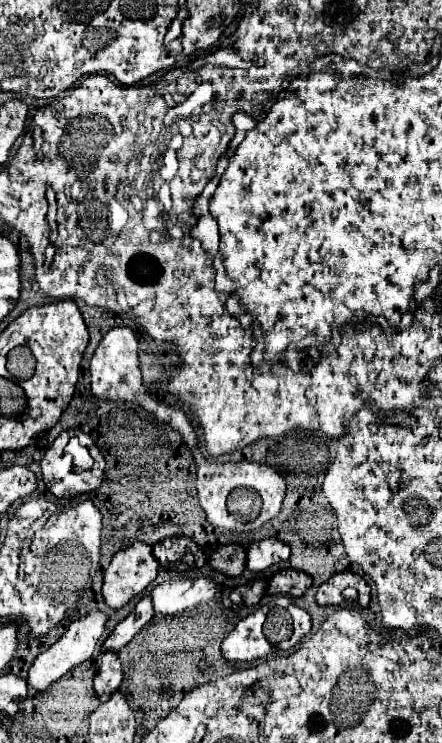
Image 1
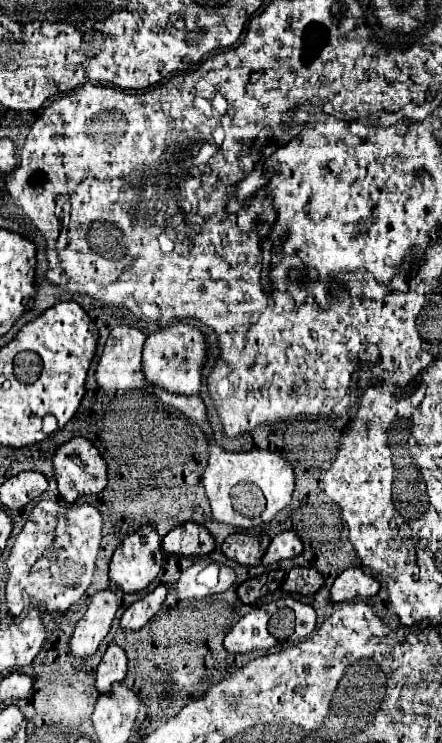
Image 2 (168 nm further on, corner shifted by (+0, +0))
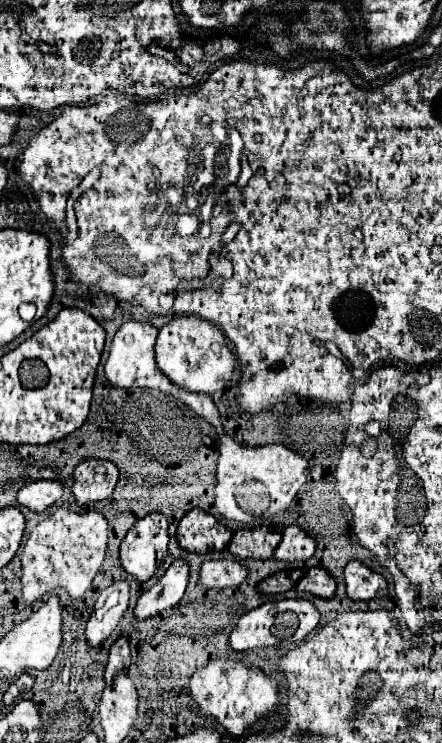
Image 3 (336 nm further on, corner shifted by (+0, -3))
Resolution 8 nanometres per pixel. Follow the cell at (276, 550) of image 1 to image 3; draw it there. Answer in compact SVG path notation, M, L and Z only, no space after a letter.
M288 526L274 556L276 560L284 562L302 562L308 560L314 554L314 550L316 550L316 540L312 536L308 536L300 526Z

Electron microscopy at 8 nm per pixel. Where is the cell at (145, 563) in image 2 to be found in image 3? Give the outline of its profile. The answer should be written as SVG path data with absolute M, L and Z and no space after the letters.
M148 514L140 518L140 522L128 530L120 546L122 568L138 582L150 580L162 566L168 542L168 520L162 514Z

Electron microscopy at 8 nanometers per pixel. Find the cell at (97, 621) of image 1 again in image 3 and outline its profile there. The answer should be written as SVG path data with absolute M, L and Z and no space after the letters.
M118 582L116 584L118 590L120 590L120 598L118 598L118 604L108 608L104 612L102 618L96 618L96 614L90 616L88 624L86 624L86 638L88 638L88 644L90 646L100 646L110 634L112 630L116 628L116 624L120 622L120 618L124 616L126 608L128 608L128 598L130 598L130 584L128 582Z

